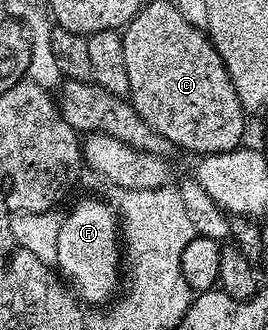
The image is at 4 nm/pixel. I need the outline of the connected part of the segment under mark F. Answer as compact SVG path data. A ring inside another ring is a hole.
M104 200L78 201L69 210L68 217L61 219L55 267L81 297L84 295L96 304L92 306L103 305L100 304L103 300L111 301L117 295L116 287L122 284L122 224L117 209Z

